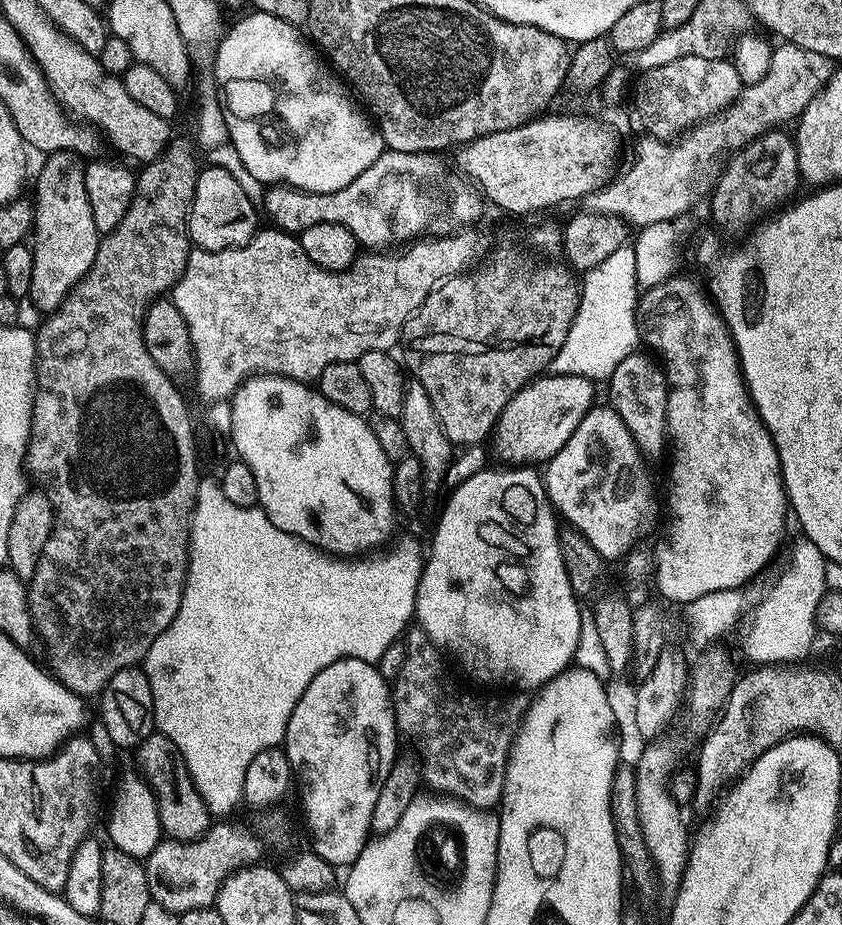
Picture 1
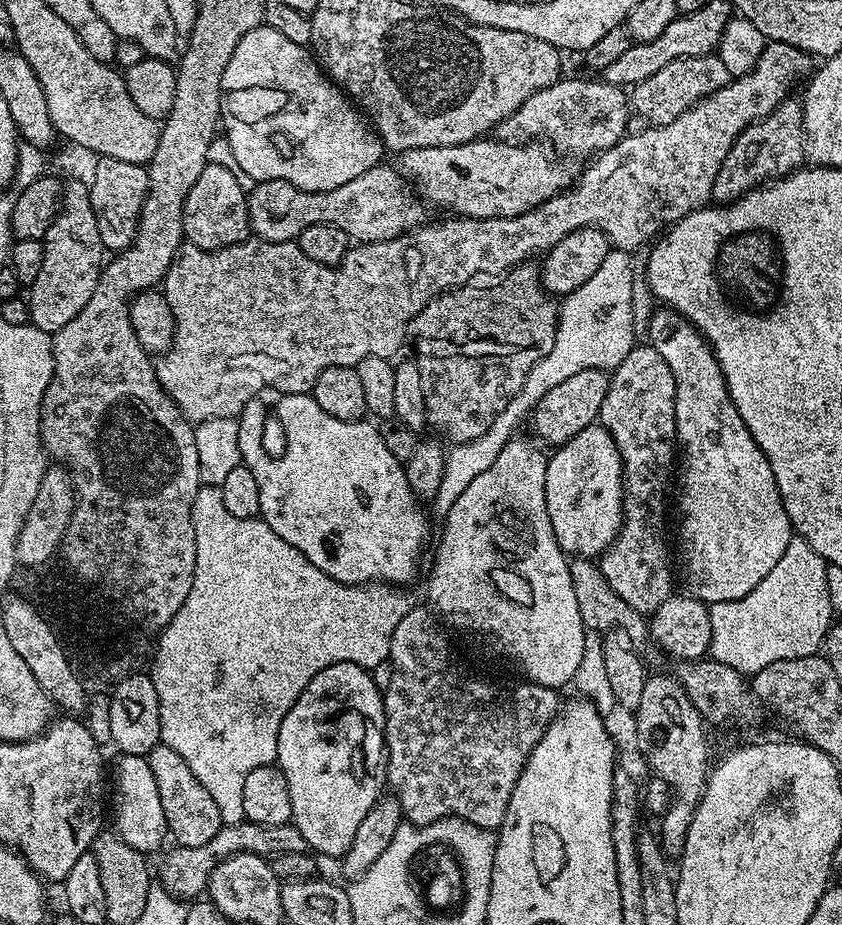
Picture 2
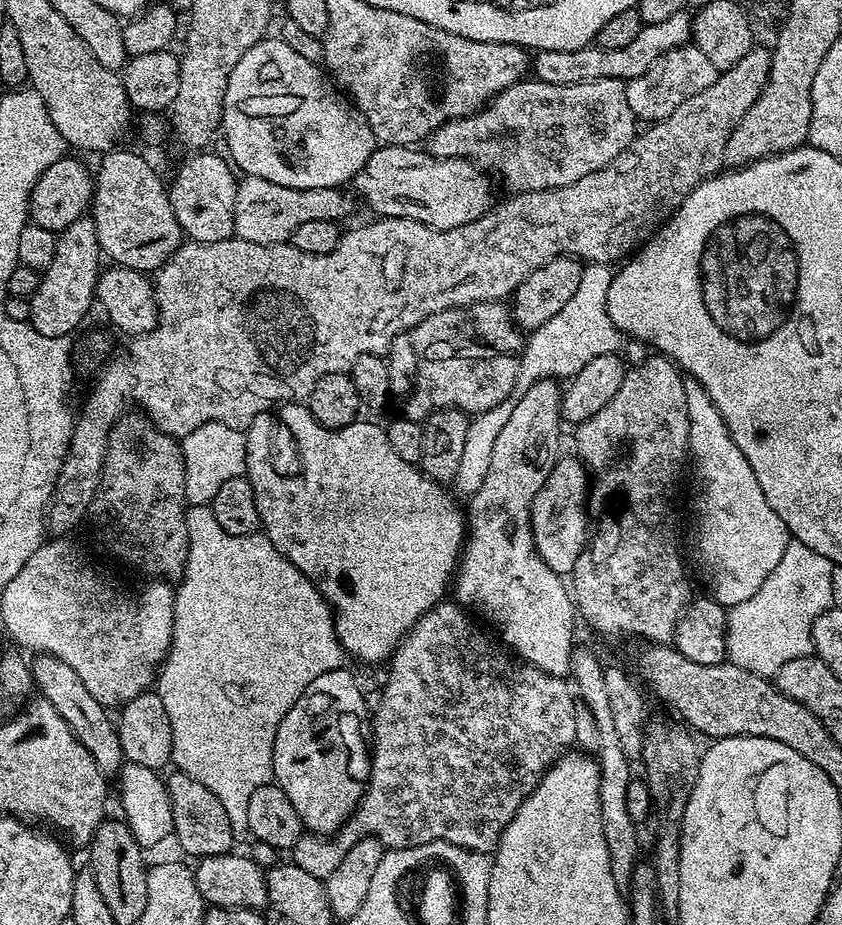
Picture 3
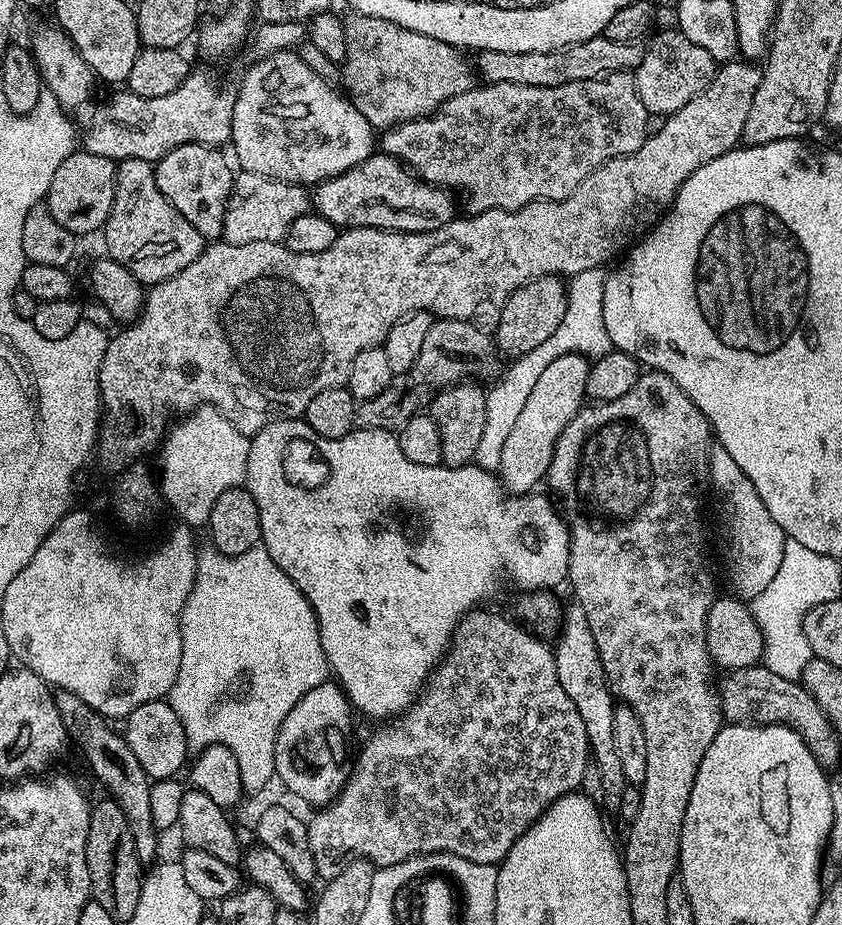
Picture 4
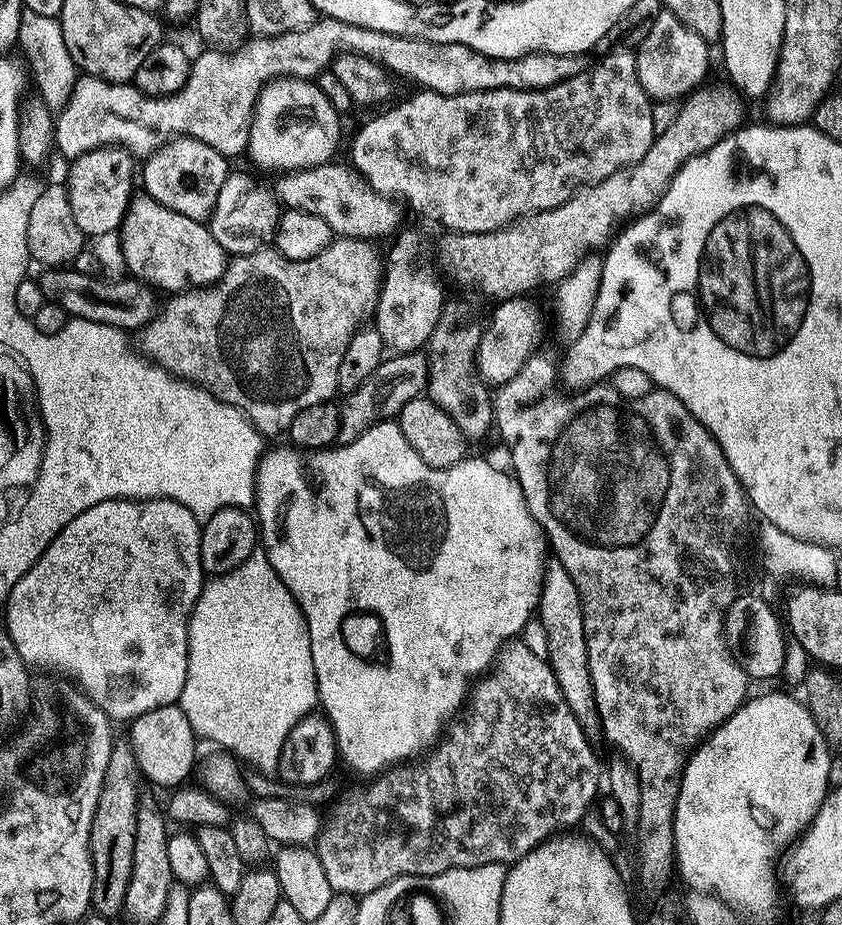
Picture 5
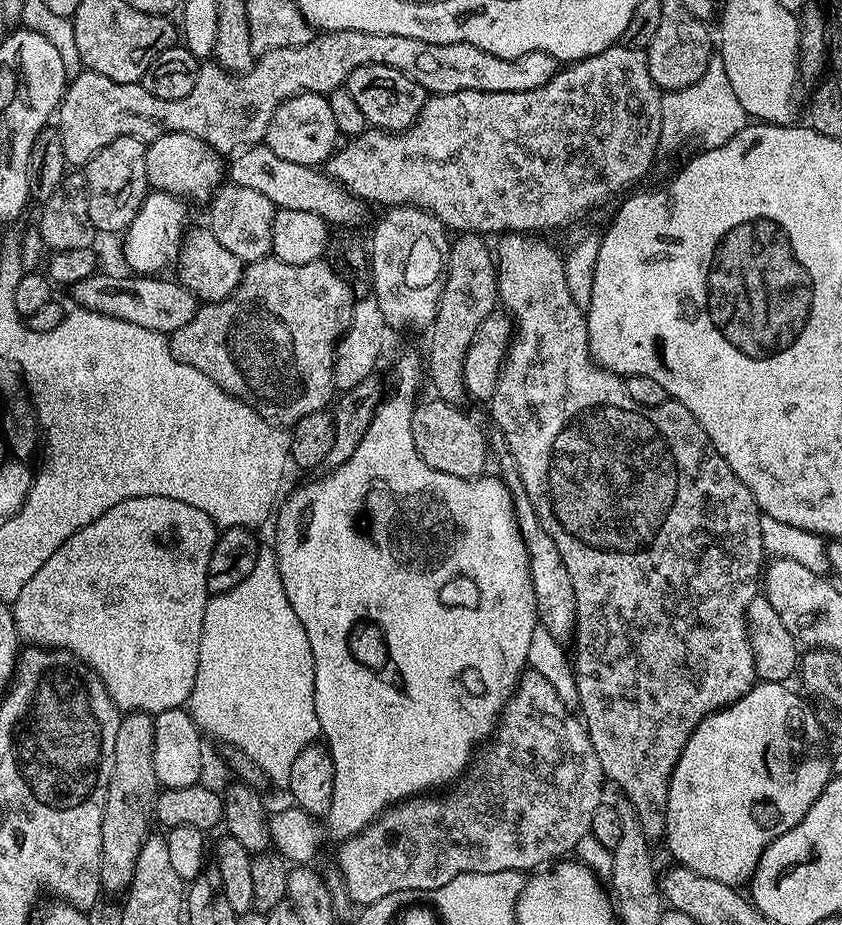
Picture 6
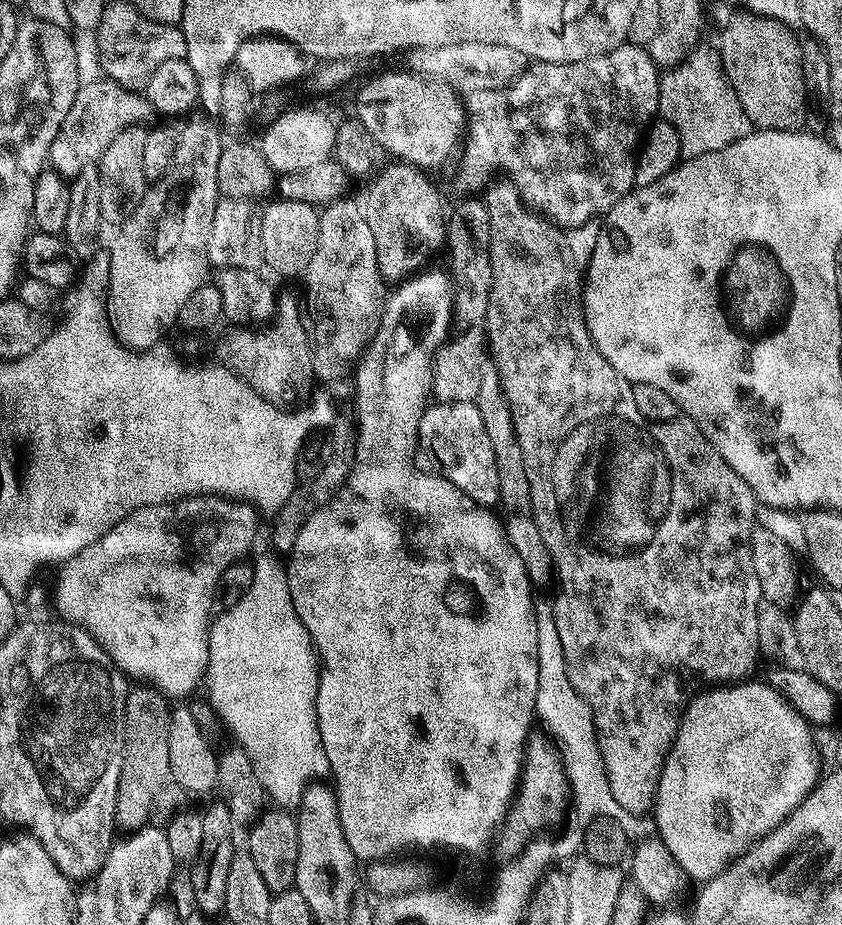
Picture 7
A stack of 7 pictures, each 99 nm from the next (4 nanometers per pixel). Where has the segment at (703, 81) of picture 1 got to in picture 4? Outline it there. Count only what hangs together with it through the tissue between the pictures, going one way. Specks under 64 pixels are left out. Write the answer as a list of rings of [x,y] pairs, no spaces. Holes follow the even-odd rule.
[[[671,26],[665,32],[658,32],[647,41],[644,57],[635,68],[634,75],[642,106],[646,106],[651,115],[667,118],[682,110],[682,106],[686,106],[690,98],[702,94],[702,90],[712,84],[718,63],[706,50],[702,50],[697,43],[690,42],[690,39],[675,27]]]

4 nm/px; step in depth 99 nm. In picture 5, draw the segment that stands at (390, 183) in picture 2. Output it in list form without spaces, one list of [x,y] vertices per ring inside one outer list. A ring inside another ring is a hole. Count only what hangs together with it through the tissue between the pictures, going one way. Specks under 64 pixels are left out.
[[[233,171],[226,182],[222,182],[222,191],[212,211],[210,227],[218,246],[222,246],[225,253],[245,256],[258,251],[265,242],[275,237],[281,211],[282,205],[269,185],[267,188],[246,173]]]

